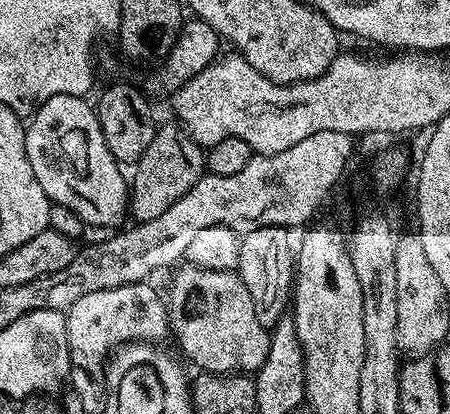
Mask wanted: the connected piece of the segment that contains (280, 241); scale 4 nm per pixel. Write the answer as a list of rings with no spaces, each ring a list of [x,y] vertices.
[[[272,225],[271,227],[259,227],[255,231],[244,234],[241,237],[239,247],[239,263],[235,272],[243,279],[247,292],[251,294],[251,303],[255,303],[255,316],[263,327],[272,330],[279,318],[286,316],[291,305],[291,290],[295,276],[295,241],[289,238],[290,230],[283,225]]]

